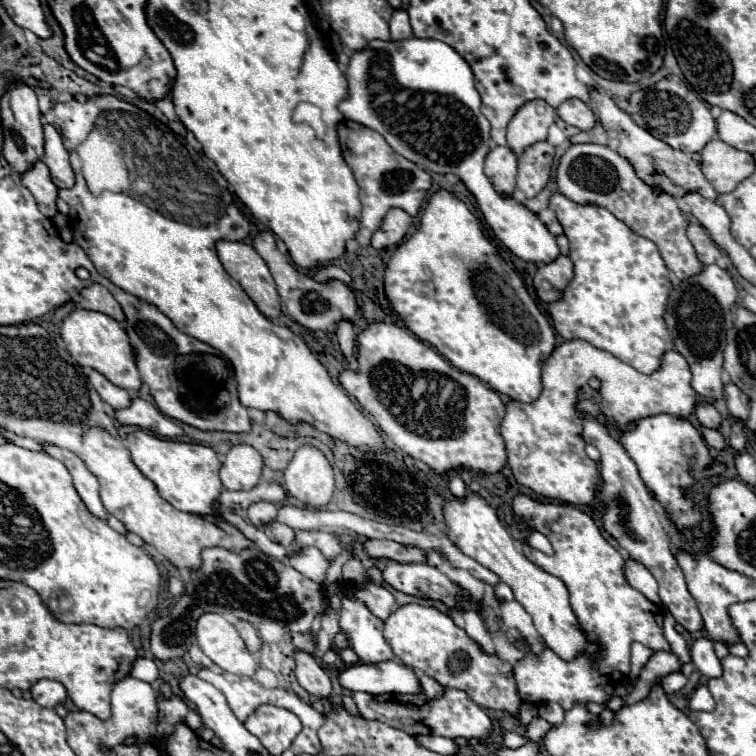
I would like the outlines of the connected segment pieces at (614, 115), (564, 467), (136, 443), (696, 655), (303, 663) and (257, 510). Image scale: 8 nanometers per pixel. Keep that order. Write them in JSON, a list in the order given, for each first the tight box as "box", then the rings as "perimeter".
[{"box":[590,88,718,200],"perimeter":[[[590,88],[590,106],[592,110],[596,112],[598,120],[602,122],[602,126],[606,130],[612,130],[616,134],[616,138],[620,140],[620,146],[618,146],[618,152],[628,158],[636,170],[636,174],[648,182],[650,186],[654,188],[660,188],[668,194],[672,194],[674,198],[680,198],[682,194],[686,194],[688,190],[696,190],[700,192],[704,198],[710,198],[710,200],[716,200],[718,194],[716,190],[712,188],[712,184],[706,180],[706,176],[702,174],[702,168],[698,162],[694,162],[688,154],[680,152],[680,150],[674,150],[672,146],[668,146],[666,142],[654,138],[650,132],[646,132],[644,128],[636,126],[636,122],[630,118],[630,114],[626,114],[624,110],[620,110],[616,106],[616,102],[600,88]]]},{"box":[500,340,698,506],"perimeter":[[[586,340],[560,344],[542,366],[544,390],[540,398],[532,404],[508,402],[500,432],[506,442],[508,466],[522,486],[528,486],[532,492],[546,498],[576,506],[592,502],[600,482],[598,464],[586,456],[582,418],[574,414],[574,392],[586,386],[590,378],[598,378],[602,382],[600,394],[604,412],[606,416],[614,416],[620,426],[662,412],[686,418],[698,400],[698,394],[690,386],[690,366],[676,350],[664,352],[662,364],[656,372],[640,374],[610,352],[596,348]]]},{"box":[126,430,222,514],"perimeter":[[[136,430],[128,434],[126,446],[130,450],[132,462],[136,468],[154,482],[158,494],[170,502],[174,508],[192,514],[212,514],[212,508],[222,492],[222,482],[218,478],[220,458],[218,454],[204,444],[188,444],[170,438],[158,438],[152,432]]]},{"box":[690,638,722,678],"perimeter":[[[708,638],[696,640],[690,654],[692,654],[692,662],[694,662],[696,670],[700,674],[704,674],[706,678],[716,678],[722,674],[720,660],[716,658],[714,648],[712,648],[712,640],[708,640]]]},{"box":[296,652,332,700],"perimeter":[[[306,652],[296,654],[296,678],[308,694],[314,694],[322,700],[330,698],[332,694],[330,676],[312,654],[306,654]]]},{"box":[248,502,278,526],"perimeter":[[[256,502],[248,508],[248,520],[254,526],[264,526],[264,524],[276,520],[276,514],[278,514],[278,506],[272,502]]]}]

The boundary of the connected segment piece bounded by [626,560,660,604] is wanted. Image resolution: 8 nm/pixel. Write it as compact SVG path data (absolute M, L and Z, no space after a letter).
M628 560L628 562L626 562L626 578L628 578L628 582L630 582L636 590L640 590L648 600L652 600L654 604L660 604L658 584L656 584L656 580L652 578L652 574L650 574L644 566L640 566L640 564L634 562L634 560Z

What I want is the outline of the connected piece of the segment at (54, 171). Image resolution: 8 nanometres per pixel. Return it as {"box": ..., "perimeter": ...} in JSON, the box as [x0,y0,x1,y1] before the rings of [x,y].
{"box":[44,124,76,188],"perimeter":[[[44,124],[44,138],[46,138],[46,144],[44,144],[44,162],[50,168],[52,182],[58,188],[72,188],[76,178],[74,178],[74,170],[70,166],[70,154],[68,154],[68,150],[62,144],[60,134],[56,132],[54,126]]]}

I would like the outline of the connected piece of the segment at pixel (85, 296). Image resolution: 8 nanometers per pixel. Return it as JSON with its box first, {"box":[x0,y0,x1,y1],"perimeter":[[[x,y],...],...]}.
{"box":[80,284,126,324],"perimeter":[[[92,284],[88,288],[84,288],[80,292],[82,296],[82,302],[80,306],[86,308],[86,310],[96,310],[96,312],[102,312],[102,314],[108,314],[112,318],[116,318],[120,324],[126,322],[126,316],[120,308],[120,304],[114,300],[114,296],[100,284]]]}

